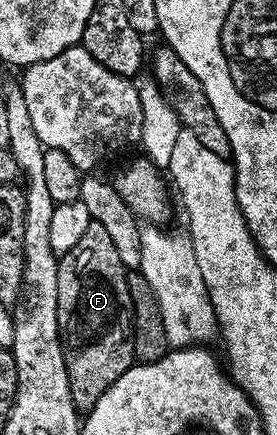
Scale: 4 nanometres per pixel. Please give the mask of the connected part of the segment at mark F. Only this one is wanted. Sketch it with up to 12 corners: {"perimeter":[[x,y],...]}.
{"perimeter":[[97,220],[59,257],[70,398],[136,360],[125,268]]}

